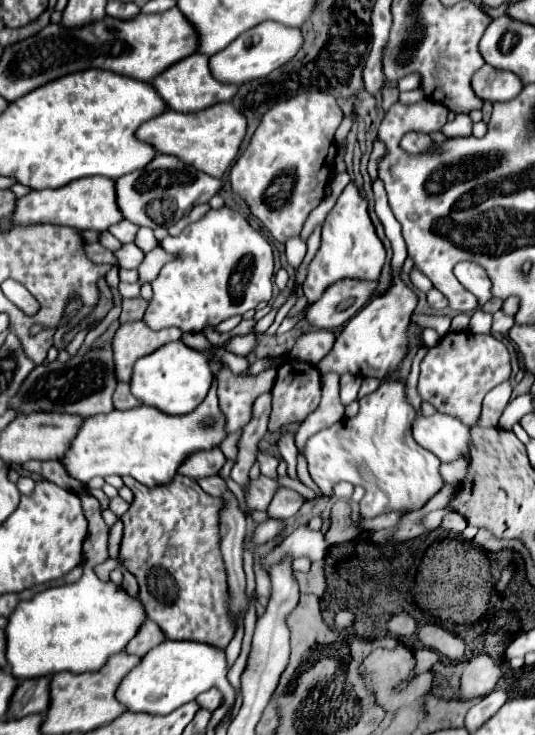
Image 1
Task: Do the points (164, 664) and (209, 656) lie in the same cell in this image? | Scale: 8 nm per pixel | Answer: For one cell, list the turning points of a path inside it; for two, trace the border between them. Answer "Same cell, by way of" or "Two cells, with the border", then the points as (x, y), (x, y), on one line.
Same cell, by way of (183, 668)

